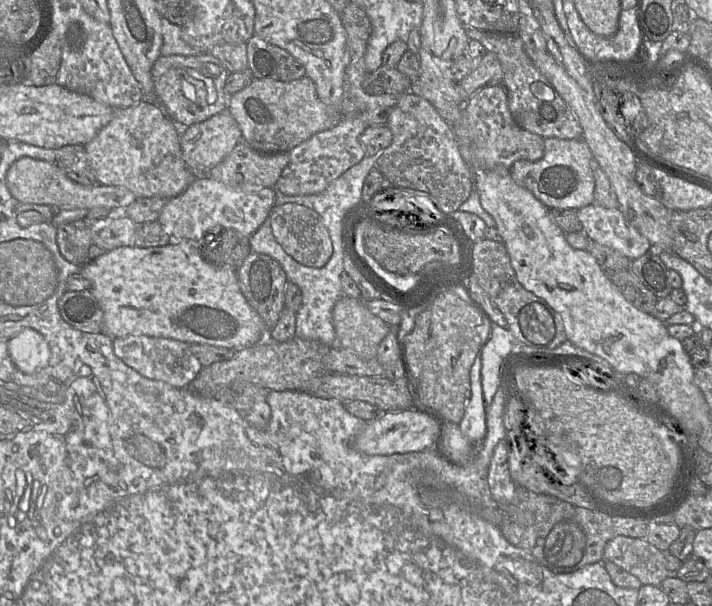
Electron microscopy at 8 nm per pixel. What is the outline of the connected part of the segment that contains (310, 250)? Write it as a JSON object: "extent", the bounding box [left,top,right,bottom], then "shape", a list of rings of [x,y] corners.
{"extent":[271,203,333,268],"shape":[[[297,203],[274,206],[271,214],[271,227],[277,242],[287,254],[304,266],[321,268],[333,254],[333,244],[321,216],[314,210]]]}

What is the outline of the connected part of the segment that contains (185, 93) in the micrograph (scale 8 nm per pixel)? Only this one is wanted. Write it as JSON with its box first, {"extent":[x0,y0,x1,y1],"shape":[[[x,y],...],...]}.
{"extent":[152,53,229,127],"shape":[[[210,53],[190,56],[161,55],[152,67],[154,89],[159,103],[167,116],[182,127],[203,122],[228,110],[229,98],[225,92],[228,75],[222,62]]]}

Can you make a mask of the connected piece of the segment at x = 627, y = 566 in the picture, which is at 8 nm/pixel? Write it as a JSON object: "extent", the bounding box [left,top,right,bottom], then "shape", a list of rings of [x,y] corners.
{"extent":[603,536,669,586],"shape":[[[615,536],[605,546],[603,561],[611,561],[637,577],[643,585],[659,586],[669,577],[663,552],[646,538]]]}

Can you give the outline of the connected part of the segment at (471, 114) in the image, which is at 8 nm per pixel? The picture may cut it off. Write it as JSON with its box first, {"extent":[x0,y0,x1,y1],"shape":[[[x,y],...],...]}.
{"extent":[453,84,544,173],"shape":[[[502,84],[485,86],[462,106],[462,115],[453,125],[459,151],[472,173],[496,167],[511,167],[518,160],[537,161],[544,155],[544,138],[520,127],[514,120]]]}

